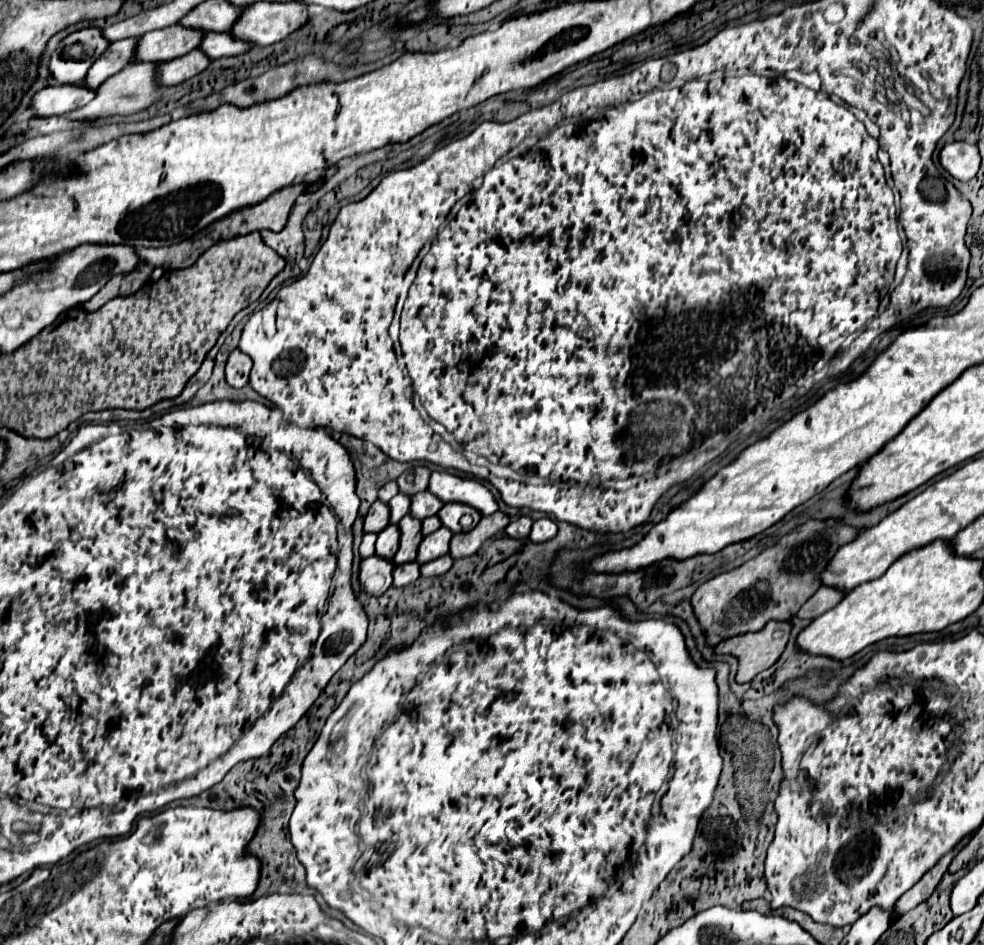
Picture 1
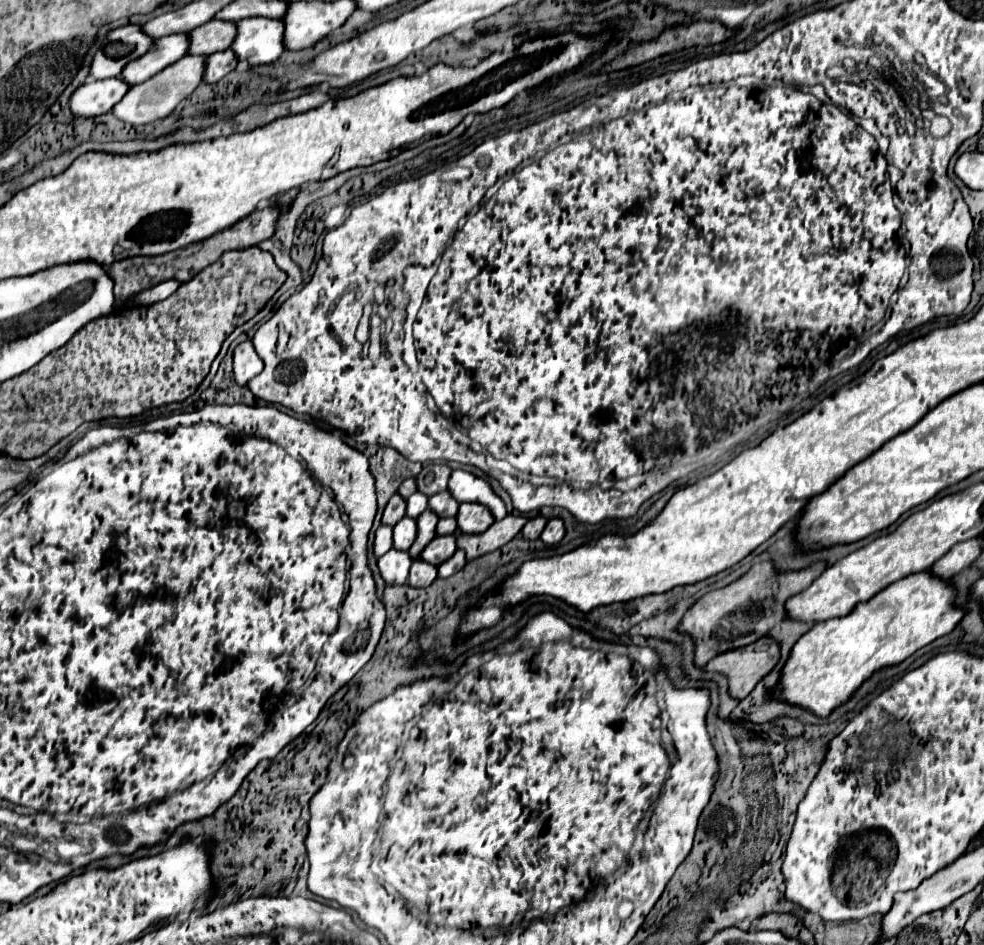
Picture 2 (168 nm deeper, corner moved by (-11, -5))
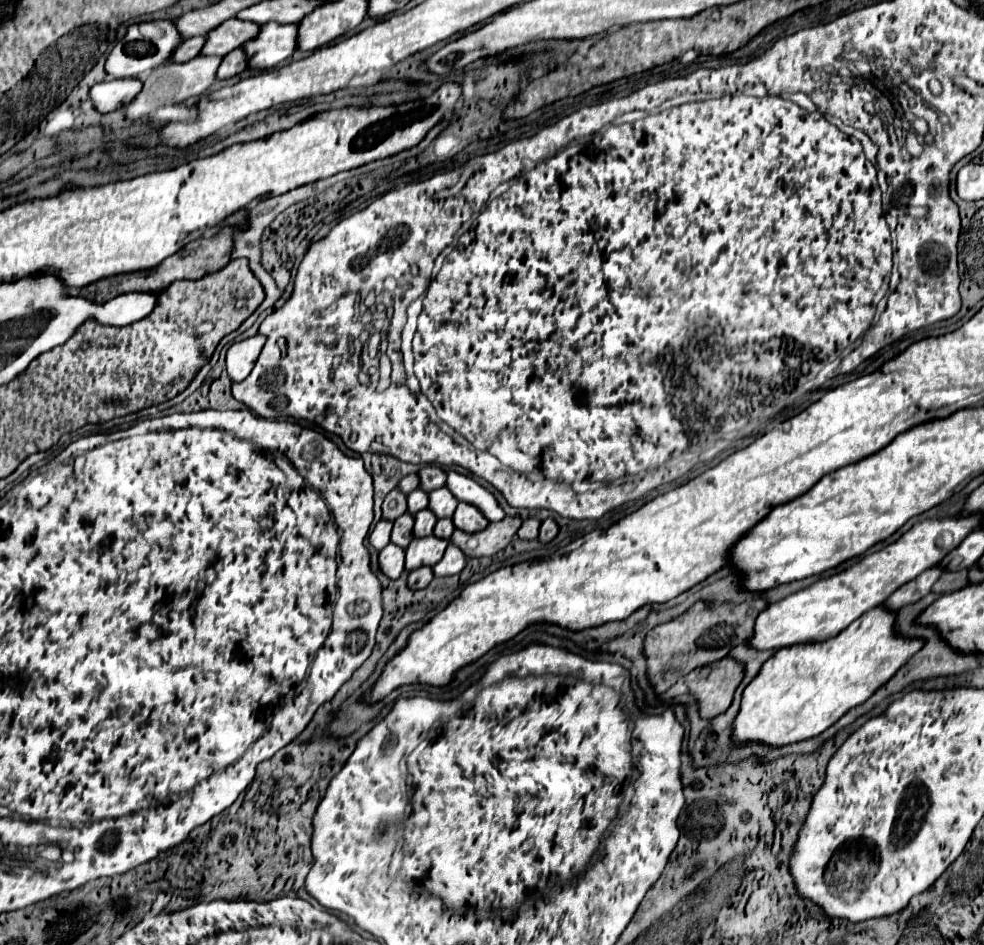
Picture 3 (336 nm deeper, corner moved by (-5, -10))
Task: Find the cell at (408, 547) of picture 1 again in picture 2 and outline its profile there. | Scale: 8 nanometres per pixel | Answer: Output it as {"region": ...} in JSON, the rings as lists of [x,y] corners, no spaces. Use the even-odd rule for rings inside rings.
{"region":[[[425,510],[419,518],[417,518],[417,540],[413,542],[413,546],[409,548],[409,556],[413,560],[419,560],[423,548],[435,538],[435,526],[437,526],[437,514]]]}

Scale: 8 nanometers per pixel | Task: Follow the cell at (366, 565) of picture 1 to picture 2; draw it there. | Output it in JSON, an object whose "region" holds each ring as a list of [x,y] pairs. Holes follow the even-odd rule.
{"region":[[[389,550],[385,556],[381,556],[379,558],[379,570],[381,570],[381,576],[383,576],[385,584],[391,584],[391,586],[405,584],[411,562],[413,560],[409,558],[407,552]]]}

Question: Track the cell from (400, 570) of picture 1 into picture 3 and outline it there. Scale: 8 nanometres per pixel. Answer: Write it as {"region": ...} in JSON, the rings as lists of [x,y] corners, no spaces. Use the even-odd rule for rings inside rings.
{"region":[[[419,567],[415,571],[409,573],[407,581],[409,581],[409,587],[411,589],[425,589],[431,581],[433,581],[433,569],[431,567]]]}

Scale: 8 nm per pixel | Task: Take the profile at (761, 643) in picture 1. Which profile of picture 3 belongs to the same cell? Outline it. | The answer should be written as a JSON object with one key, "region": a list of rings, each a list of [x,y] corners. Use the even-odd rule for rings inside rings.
{"region":[[[725,657],[721,661],[695,669],[669,691],[665,691],[661,697],[671,699],[683,693],[691,693],[697,701],[699,715],[703,719],[713,719],[731,705],[733,693],[741,683],[741,677],[743,677],[741,663]]]}

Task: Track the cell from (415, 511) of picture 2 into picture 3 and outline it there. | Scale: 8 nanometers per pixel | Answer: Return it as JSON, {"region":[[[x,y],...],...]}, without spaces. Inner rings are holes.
{"region":[[[417,487],[411,495],[407,495],[407,501],[409,501],[409,511],[417,513],[419,509],[427,507],[427,493],[421,487]]]}

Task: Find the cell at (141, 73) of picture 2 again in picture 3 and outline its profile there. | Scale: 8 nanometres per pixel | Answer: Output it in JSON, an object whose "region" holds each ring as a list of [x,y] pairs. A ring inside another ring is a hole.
{"region":[[[205,37],[185,39],[183,45],[179,45],[179,49],[171,55],[171,61],[169,61],[169,63],[185,63],[185,61],[195,59],[195,57],[201,53],[203,45],[205,45]]]}

